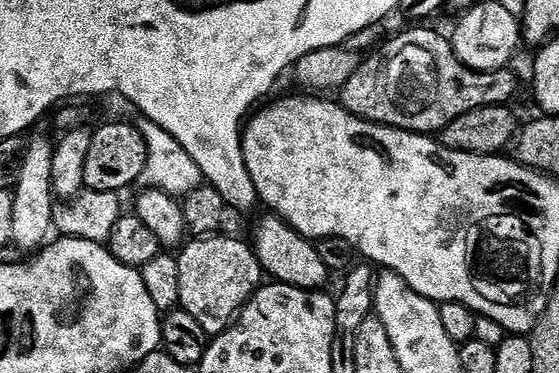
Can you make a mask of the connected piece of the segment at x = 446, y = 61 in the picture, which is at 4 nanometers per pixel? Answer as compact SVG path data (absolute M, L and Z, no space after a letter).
M406 30L395 36L391 42L382 46L379 54L371 58L363 57L359 61L352 80L344 84L340 91L343 108L369 122L379 122L382 126L391 126L401 130L411 130L414 134L437 135L456 116L462 116L473 109L489 106L505 106L513 103L514 93L518 90L518 78L513 69L473 70L465 66L456 56L453 41L434 30Z

